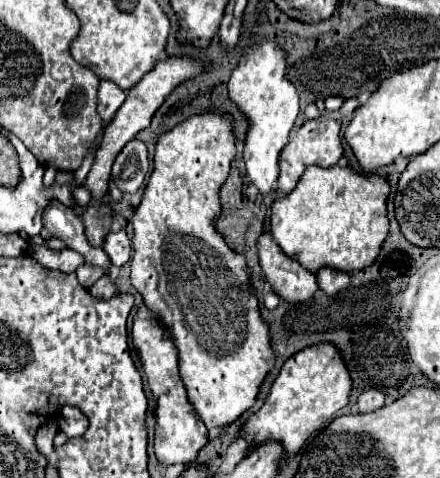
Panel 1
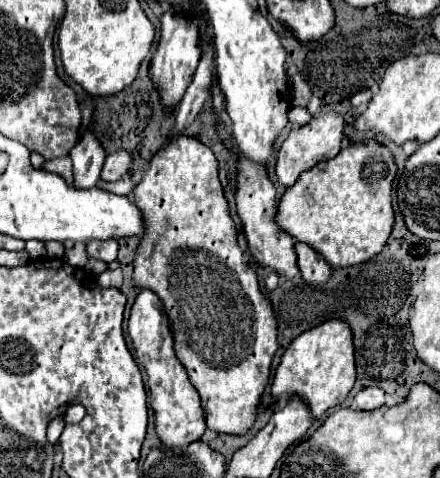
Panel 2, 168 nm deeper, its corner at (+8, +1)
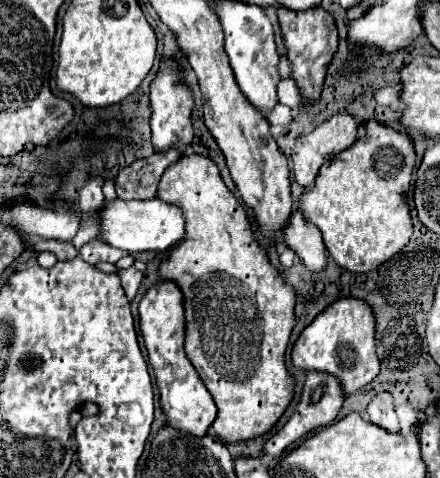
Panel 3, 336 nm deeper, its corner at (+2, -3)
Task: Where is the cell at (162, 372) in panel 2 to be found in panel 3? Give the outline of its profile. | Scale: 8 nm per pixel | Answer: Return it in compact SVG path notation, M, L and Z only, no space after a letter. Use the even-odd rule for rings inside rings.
M158 280L148 288L140 300L140 330L144 346L148 350L150 366L154 368L156 386L160 388L160 406L172 428L190 432L192 436L204 436L216 418L216 404L208 388L202 384L192 362L184 352L184 296L172 280Z

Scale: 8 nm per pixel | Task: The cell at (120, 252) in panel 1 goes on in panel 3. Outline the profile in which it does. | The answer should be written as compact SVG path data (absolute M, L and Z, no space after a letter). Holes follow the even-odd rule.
M90 240L78 250L80 258L88 264L98 264L98 262L118 262L122 256L128 252L120 252L118 248L110 248L104 240Z

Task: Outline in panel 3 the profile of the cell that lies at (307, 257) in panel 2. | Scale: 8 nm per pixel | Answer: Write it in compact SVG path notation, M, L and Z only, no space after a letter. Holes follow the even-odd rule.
M298 208L292 210L292 216L286 224L286 228L282 230L284 240L290 248L294 248L294 252L300 256L300 260L312 270L312 272L320 272L326 264L326 248L322 242L322 234L320 230L308 222L302 212Z

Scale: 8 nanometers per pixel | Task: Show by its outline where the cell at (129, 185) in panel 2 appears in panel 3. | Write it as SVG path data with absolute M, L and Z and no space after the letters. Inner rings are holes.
M156 152L150 158L136 160L116 176L116 194L120 200L150 200L156 198L158 182L164 170L178 162L178 152Z

